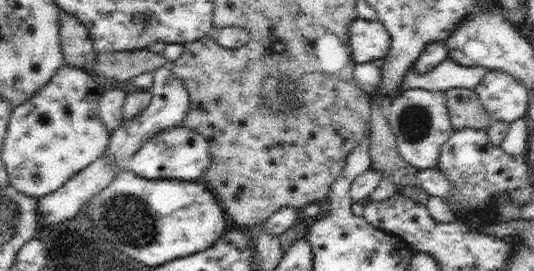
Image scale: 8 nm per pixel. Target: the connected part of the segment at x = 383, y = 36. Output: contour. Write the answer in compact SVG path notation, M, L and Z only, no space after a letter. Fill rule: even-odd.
M357 17L349 25L352 63L361 64L386 57L390 50L390 34L378 20Z

